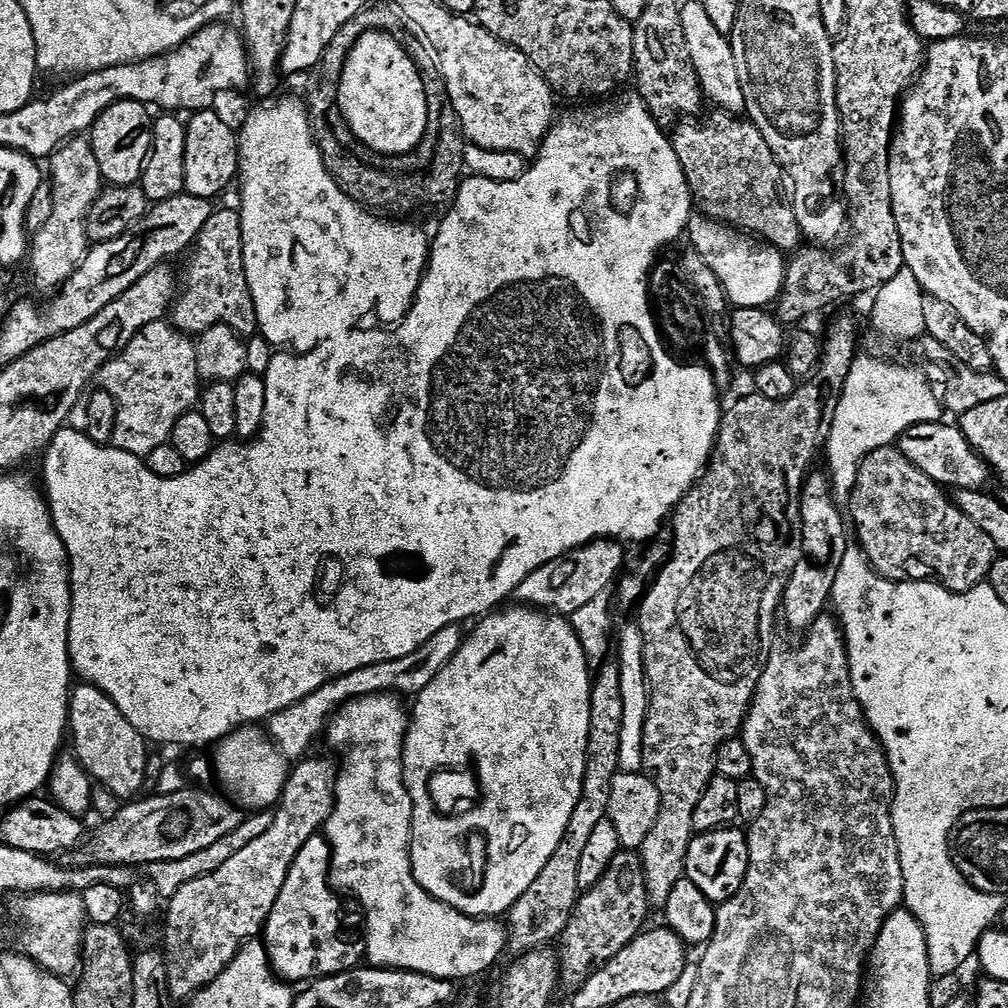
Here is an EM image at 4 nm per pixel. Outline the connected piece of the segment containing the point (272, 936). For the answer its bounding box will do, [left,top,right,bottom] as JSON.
[262,835,365,985]

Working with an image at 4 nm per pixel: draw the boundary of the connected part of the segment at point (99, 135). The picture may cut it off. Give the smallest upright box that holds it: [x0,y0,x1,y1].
[90,101,153,188]

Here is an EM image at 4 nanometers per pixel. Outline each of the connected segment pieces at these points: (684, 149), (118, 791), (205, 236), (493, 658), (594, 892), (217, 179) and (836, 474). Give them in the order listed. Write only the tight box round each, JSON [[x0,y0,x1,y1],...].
[[671,110,802,253],[68,682,149,802],[170,207,258,338],[404,606,593,918],[558,850,650,990],[184,110,240,201],[826,354,941,497]]

